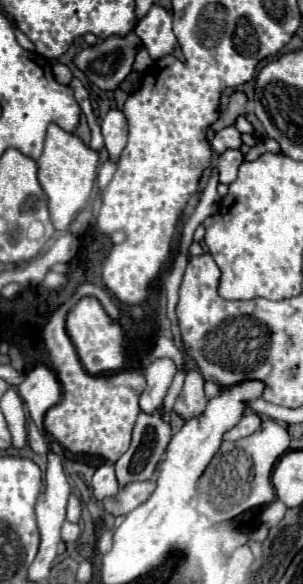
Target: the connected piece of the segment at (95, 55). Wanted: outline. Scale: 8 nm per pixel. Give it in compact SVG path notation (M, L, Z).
M131 31L127 35L111 35L99 45L83 49L75 65L101 91L115 91L133 71L135 55L143 47L141 39Z

